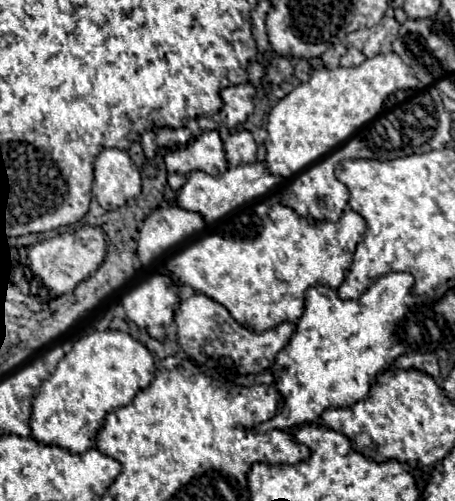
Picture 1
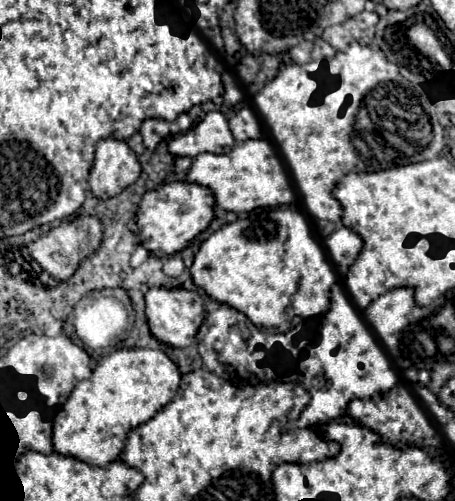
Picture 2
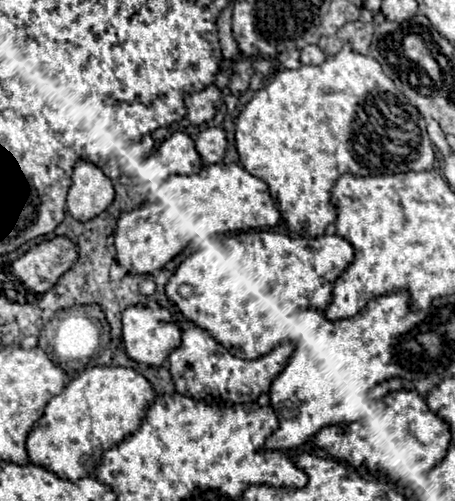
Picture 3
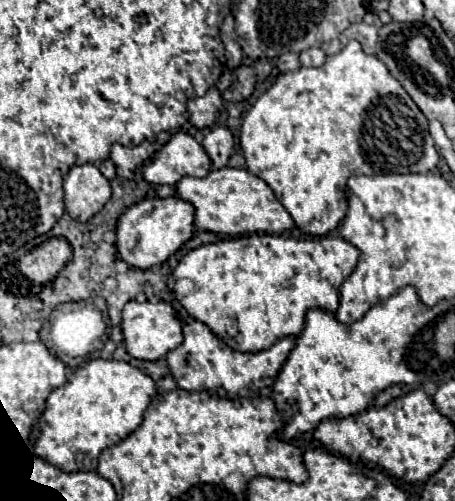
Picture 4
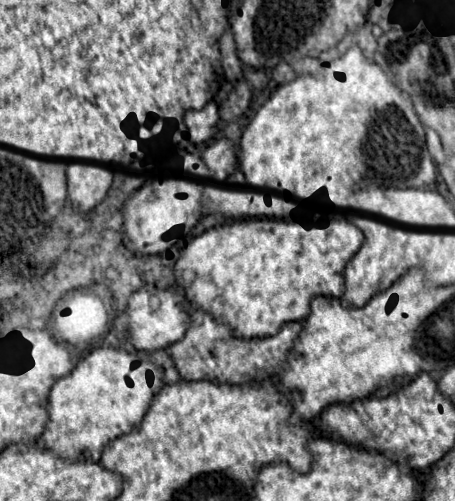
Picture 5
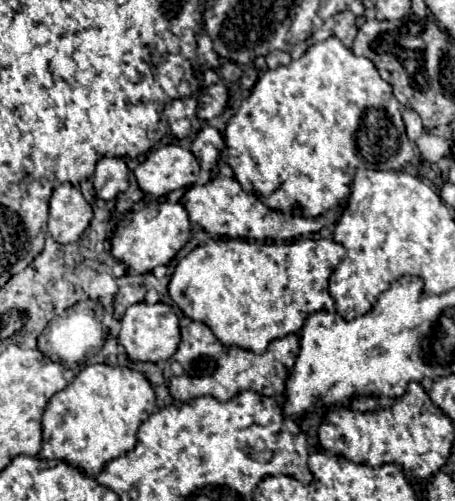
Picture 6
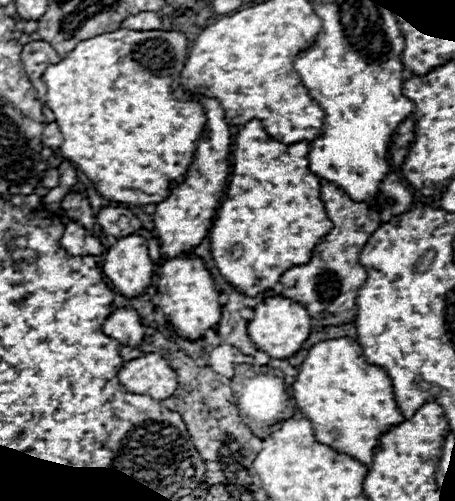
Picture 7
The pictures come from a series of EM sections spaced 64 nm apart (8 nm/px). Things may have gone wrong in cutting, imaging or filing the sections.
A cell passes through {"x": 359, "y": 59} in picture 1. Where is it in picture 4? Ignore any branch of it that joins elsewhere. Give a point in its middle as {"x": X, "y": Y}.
{"x": 310, "y": 58}

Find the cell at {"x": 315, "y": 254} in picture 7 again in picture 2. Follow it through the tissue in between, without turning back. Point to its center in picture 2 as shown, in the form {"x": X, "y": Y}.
{"x": 229, "y": 344}

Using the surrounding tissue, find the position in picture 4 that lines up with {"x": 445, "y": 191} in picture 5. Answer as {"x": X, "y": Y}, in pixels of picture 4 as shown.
{"x": 447, "y": 174}

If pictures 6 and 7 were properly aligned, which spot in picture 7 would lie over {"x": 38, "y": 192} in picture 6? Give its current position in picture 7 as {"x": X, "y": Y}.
{"x": 116, "y": 398}

